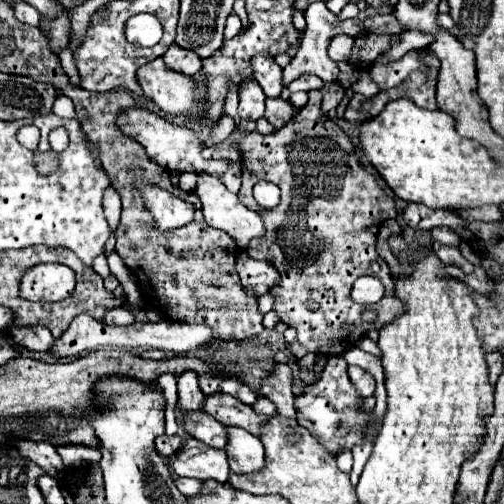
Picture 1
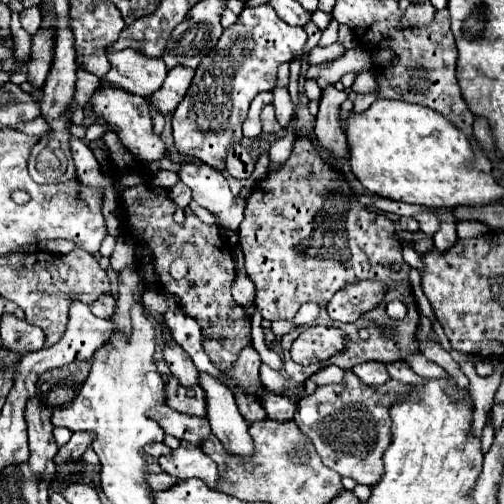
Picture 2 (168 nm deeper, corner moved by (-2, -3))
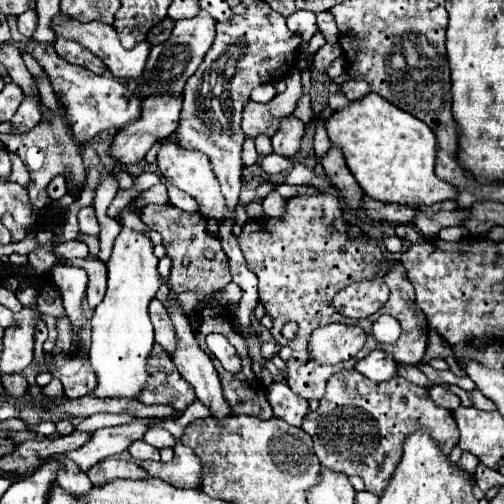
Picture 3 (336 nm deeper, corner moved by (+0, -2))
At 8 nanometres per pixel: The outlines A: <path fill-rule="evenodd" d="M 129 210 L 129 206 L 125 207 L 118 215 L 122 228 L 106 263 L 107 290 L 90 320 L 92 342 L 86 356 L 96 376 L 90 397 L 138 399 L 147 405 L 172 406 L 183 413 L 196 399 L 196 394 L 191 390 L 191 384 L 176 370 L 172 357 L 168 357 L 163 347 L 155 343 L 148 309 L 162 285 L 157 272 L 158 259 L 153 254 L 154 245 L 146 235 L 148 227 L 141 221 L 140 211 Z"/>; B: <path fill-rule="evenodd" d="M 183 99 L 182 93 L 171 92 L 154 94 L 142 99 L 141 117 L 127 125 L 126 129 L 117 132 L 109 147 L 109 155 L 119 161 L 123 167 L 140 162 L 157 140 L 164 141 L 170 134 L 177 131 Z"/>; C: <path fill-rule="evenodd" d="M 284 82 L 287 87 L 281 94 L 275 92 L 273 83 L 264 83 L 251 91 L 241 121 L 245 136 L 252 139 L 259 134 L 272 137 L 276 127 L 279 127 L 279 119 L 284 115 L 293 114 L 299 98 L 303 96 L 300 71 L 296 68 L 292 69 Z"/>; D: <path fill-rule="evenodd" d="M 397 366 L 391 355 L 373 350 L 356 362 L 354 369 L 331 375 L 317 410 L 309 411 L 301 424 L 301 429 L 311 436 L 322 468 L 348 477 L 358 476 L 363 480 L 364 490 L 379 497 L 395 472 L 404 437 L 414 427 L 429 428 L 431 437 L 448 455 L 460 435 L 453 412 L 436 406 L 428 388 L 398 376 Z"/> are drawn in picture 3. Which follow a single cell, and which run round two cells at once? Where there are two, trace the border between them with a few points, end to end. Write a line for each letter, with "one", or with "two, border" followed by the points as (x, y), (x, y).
A: two, border (155, 343), (150, 350), (149, 360), (146, 363), (149, 368), (150, 377), (138, 398)
B: one
C: two, border (277, 94), (265, 102), (250, 100)
D: two, border (353, 369), (376, 381), (386, 381), (390, 377), (397, 376)

